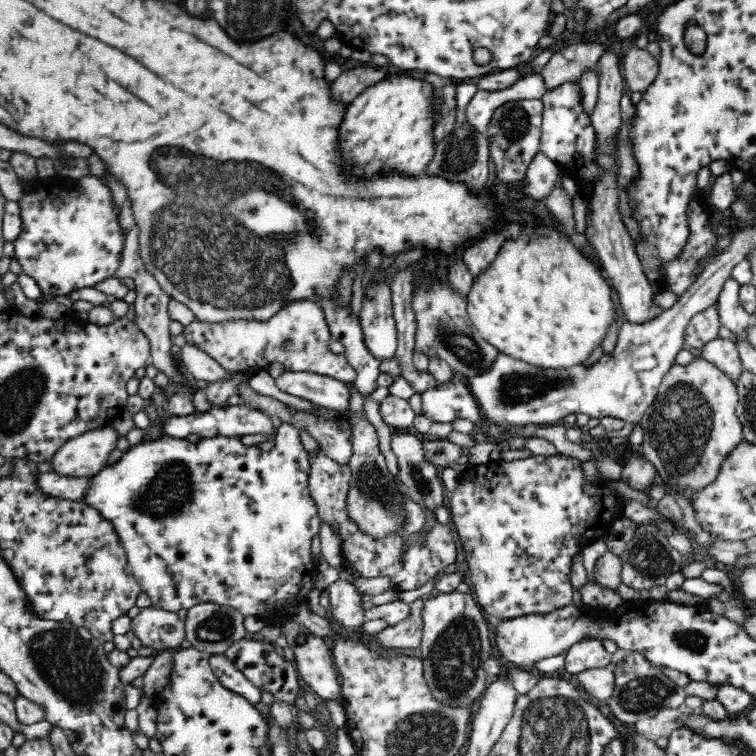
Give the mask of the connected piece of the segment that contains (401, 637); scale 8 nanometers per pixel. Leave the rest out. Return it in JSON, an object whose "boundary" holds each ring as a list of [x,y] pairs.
{"boundary":[[[421,597],[410,603],[409,617],[401,620],[394,626],[385,629],[372,636],[375,646],[383,650],[415,649],[421,646],[422,614],[426,597]]]}

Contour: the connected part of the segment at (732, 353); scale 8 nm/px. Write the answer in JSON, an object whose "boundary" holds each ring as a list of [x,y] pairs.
{"boundary":[[[716,337],[707,342],[701,349],[700,358],[714,364],[734,381],[744,370],[736,344],[731,339]]]}

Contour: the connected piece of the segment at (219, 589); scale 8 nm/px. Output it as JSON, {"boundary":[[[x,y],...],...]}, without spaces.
{"boundary":[[[282,423],[276,429],[275,446],[270,451],[264,451],[258,445],[247,446],[240,441],[240,437],[215,436],[204,438],[192,443],[188,439],[174,438],[164,434],[159,439],[145,441],[130,446],[127,451],[113,465],[108,465],[89,480],[86,498],[83,502],[96,509],[104,519],[112,522],[114,531],[124,547],[127,564],[134,574],[141,590],[152,599],[154,607],[177,612],[182,608],[192,608],[196,604],[213,602],[224,606],[231,606],[244,616],[262,616],[268,610],[288,610],[282,606],[306,605],[306,596],[315,586],[312,583],[317,568],[313,562],[311,545],[314,536],[320,532],[321,519],[315,501],[309,491],[309,455],[302,445],[299,430],[290,423]]]}

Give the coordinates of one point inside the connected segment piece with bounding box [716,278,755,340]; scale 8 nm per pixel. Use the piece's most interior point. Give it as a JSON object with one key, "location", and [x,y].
{"location":[736,318]}

